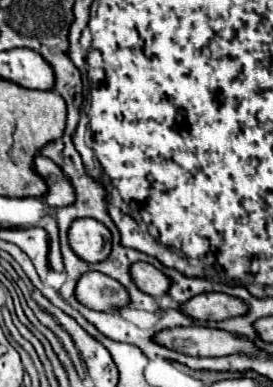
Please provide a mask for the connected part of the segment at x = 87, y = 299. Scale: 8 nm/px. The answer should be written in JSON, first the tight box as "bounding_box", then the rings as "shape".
{"bounding_box":[74,272,128,310],"shape":[[[86,272],[78,278],[74,296],[80,304],[92,310],[114,310],[128,304],[128,294],[122,284],[102,272]]]}

